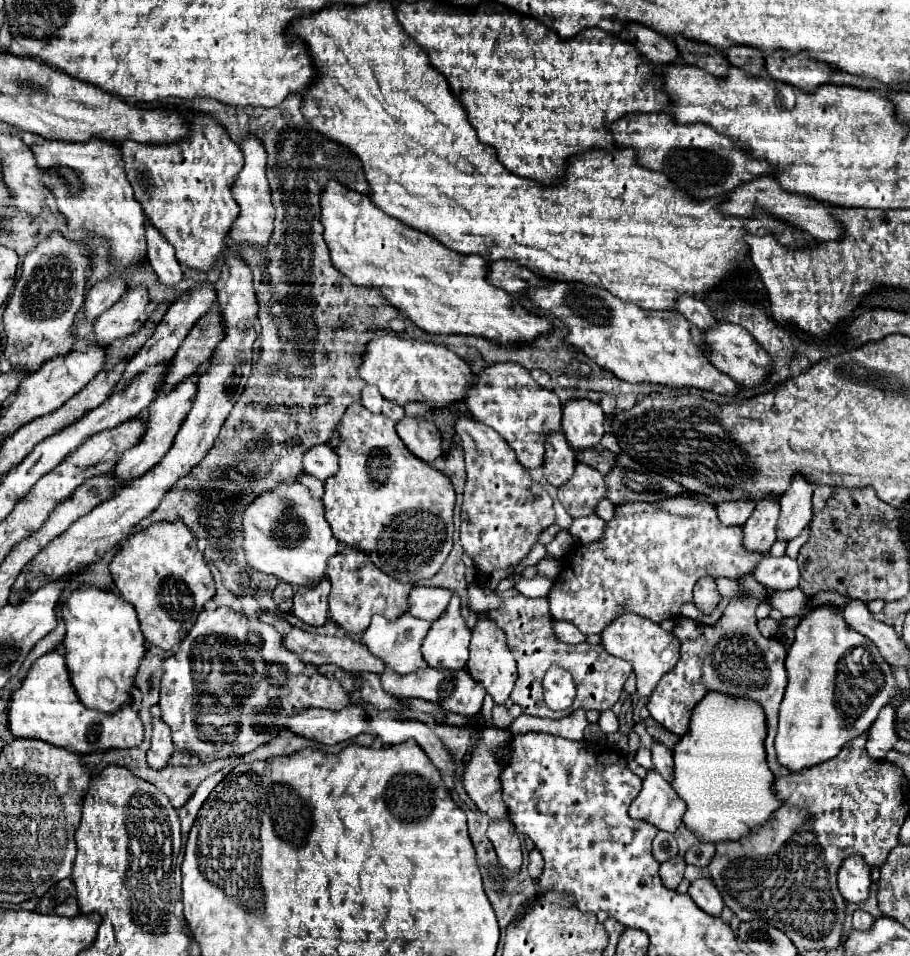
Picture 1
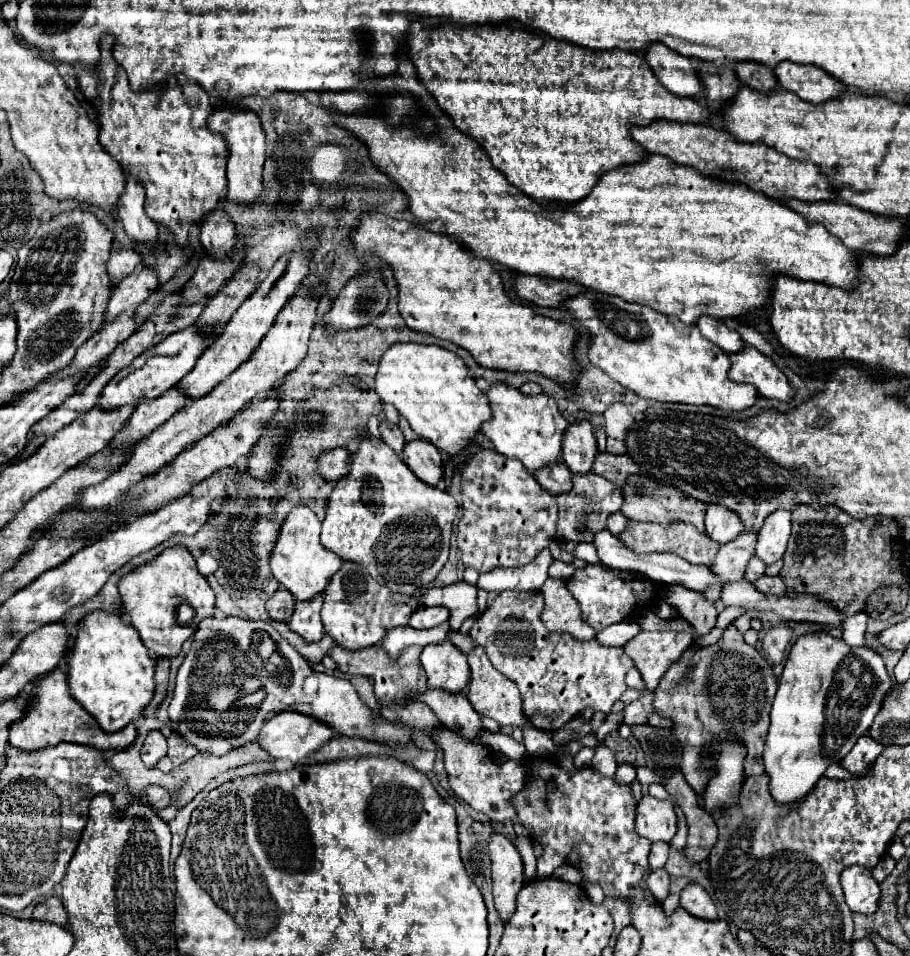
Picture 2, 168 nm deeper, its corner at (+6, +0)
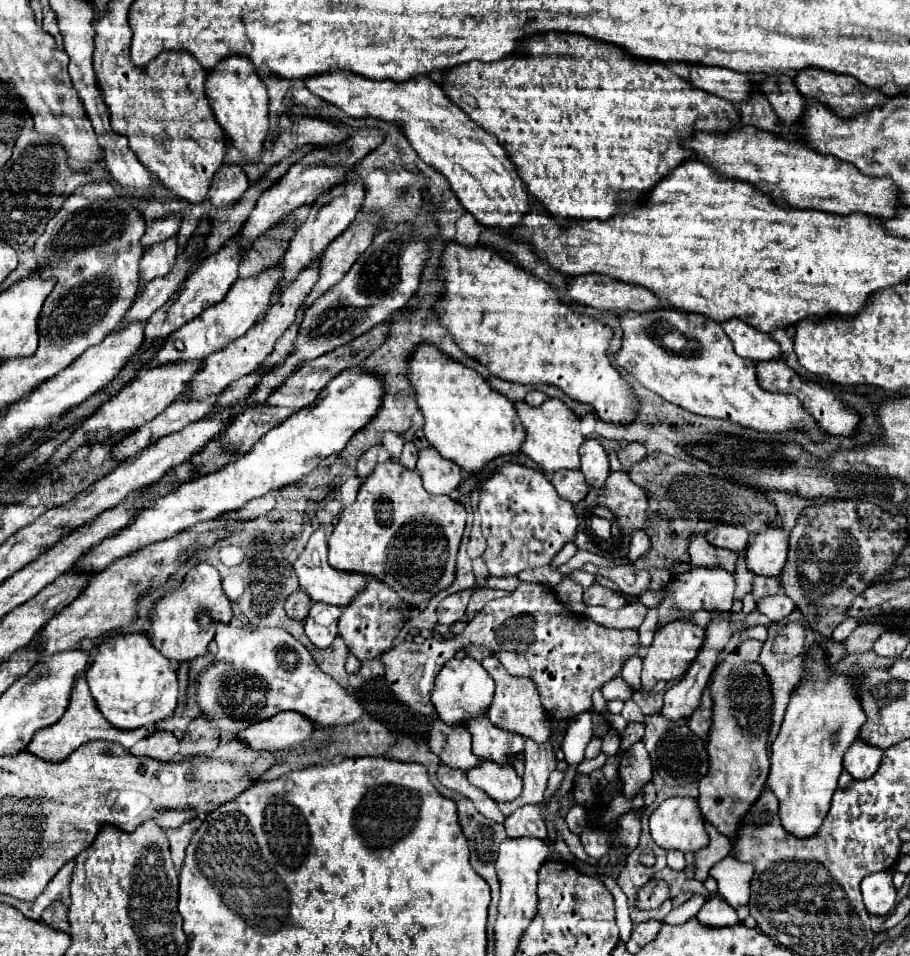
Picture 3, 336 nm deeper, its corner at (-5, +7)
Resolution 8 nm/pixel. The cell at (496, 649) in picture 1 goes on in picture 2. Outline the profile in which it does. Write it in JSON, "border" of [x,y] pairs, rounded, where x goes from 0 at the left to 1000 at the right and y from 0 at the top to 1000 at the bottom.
{"border":[[[523,676],[516,684],[514,684],[514,695],[519,701],[519,711],[516,711],[516,722],[514,722],[514,732],[519,734],[519,741],[525,747],[532,747],[541,753],[545,753],[549,759],[569,759],[574,762],[580,753],[574,745],[574,730],[571,724],[567,720],[567,715],[563,711],[556,711],[536,690],[532,678]]]}

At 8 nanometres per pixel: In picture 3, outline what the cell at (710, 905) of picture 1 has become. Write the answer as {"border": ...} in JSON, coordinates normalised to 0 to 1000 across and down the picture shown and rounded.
{"border":[[[784,936],[770,949],[770,953],[766,955],[766,961],[779,970],[797,970],[797,968],[808,968],[812,963],[808,951],[799,947],[799,942],[795,942],[790,936]]]}

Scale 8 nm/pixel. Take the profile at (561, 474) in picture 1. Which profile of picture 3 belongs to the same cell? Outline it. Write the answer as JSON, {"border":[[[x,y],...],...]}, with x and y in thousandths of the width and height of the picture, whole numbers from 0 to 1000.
{"border":[[[612,493],[605,497],[605,505],[612,516],[630,528],[645,518],[645,505],[638,493]]]}

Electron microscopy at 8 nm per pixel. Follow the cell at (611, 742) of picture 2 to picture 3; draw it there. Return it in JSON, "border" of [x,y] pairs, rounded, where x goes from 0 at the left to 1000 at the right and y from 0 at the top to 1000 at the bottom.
{"border":[[[700,775],[685,788],[680,798],[680,813],[685,817],[687,834],[693,836],[709,819],[715,817],[715,811],[718,811],[715,792],[709,786],[707,775]]]}

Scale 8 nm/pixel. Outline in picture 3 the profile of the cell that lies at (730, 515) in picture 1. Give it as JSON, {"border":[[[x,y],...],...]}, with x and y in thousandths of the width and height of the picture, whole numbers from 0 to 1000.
{"border":[[[792,547],[786,549],[781,555],[777,555],[777,566],[786,572],[799,572],[808,578],[812,578],[816,572],[823,568],[823,558],[816,553],[816,549],[803,549],[803,547]]]}

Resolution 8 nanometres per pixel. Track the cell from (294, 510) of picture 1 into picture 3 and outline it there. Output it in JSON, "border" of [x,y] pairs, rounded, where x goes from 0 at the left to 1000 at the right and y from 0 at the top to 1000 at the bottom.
{"border":[[[351,549],[346,553],[346,558],[342,560],[340,568],[335,570],[333,578],[326,583],[326,587],[322,589],[322,595],[329,604],[329,612],[331,616],[335,616],[342,624],[342,629],[355,629],[355,631],[364,631],[364,633],[381,633],[381,629],[386,629],[386,624],[399,616],[401,612],[401,601],[390,599],[390,597],[370,597],[362,591],[359,587],[359,566],[357,566],[357,549]]]}

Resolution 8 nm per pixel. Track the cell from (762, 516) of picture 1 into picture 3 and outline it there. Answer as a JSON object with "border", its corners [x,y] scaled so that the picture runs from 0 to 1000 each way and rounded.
{"border":[[[795,591],[788,593],[764,593],[757,599],[746,599],[740,601],[737,610],[733,612],[733,622],[731,629],[724,633],[724,652],[731,654],[742,647],[737,641],[740,637],[748,639],[766,639],[766,637],[790,637],[790,639],[803,639],[805,631],[805,620],[808,620],[808,599],[799,597]]]}

